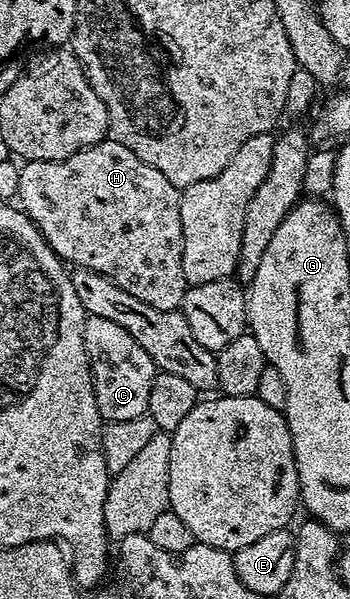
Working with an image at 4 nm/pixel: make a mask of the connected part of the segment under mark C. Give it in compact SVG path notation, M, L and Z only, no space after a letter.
M86 316L83 327L83 343L89 356L89 370L93 376L95 403L99 407L102 422L139 419L146 416L149 411L153 379L159 372L151 355L147 355L147 351L143 351L143 347L139 347L139 343L135 343L133 336L127 331L123 331L123 327L119 327L119 323L111 323L111 319Z

